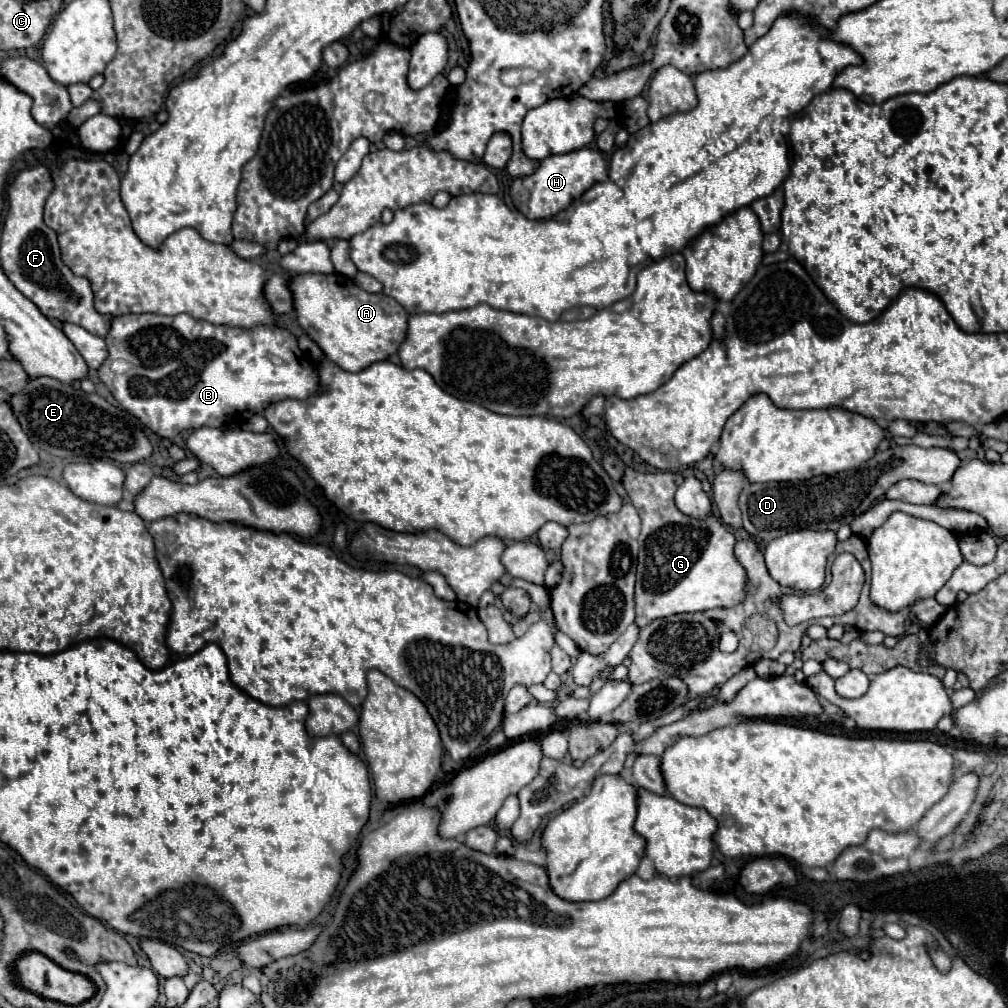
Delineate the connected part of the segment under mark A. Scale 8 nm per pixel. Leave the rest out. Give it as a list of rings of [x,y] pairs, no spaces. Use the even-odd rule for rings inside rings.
[[[297,273],[289,275],[287,285],[297,311],[297,325],[321,347],[321,351],[341,369],[351,373],[369,363],[393,355],[407,335],[405,309],[385,293],[367,293],[353,279],[339,273]]]

